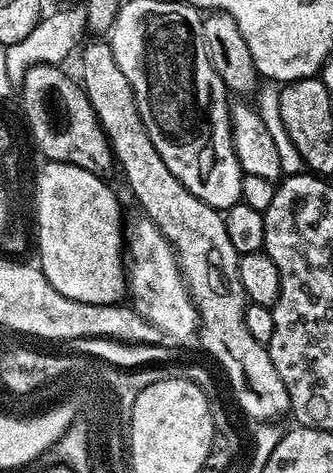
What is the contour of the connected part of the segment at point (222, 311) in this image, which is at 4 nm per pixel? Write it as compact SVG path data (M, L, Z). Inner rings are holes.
M86 41L80 54L85 71L79 74L79 78L109 137L116 165L125 173L134 200L145 209L142 210L144 217L150 218L161 229L177 254L185 287L197 309L199 343L221 365L238 408L247 417L254 418L254 423L269 424L280 414L288 415L287 388L283 380L279 380L279 372L275 372L266 343L255 340L255 336L247 332L247 299L243 284L239 284L239 256L227 237L222 211L203 204L203 200L193 195L178 178L171 176L171 168L163 164L163 156L159 156L155 144L151 144L143 116L139 116L135 92L131 84L127 84L127 76L123 76L119 64L115 64L108 41Z

